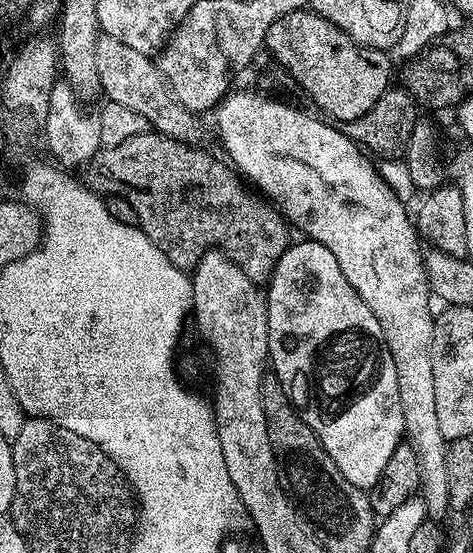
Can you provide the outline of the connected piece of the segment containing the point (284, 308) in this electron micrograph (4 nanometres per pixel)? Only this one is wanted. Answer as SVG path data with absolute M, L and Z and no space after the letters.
M304 238L303 243L292 242L281 253L277 265L273 269L269 282L265 287L267 297L267 316L269 317L269 367L274 378L281 381L281 385L287 390L287 396L291 404L299 410L299 415L313 429L313 433L321 441L325 453L333 457L333 465L341 469L341 477L349 481L349 485L369 489L377 485L377 477L381 477L381 469L389 462L393 449L404 442L403 418L401 417L401 397L397 397L397 369L393 365L393 357L389 357L389 349L385 345L385 337L381 333L381 325L377 325L377 317L373 317L373 309L361 301L357 289L345 281L345 273L341 273L341 265L337 265L337 257L325 249L325 245L314 243L312 239Z

